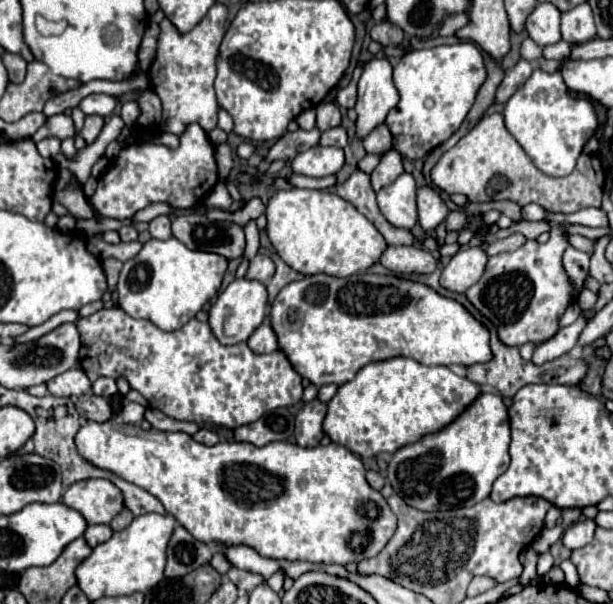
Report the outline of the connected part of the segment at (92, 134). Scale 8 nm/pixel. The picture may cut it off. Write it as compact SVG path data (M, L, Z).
M96 114L86 116L86 120L84 120L84 128L82 128L80 134L82 134L82 138L90 144L90 142L100 134L102 126L104 126L104 118L102 118L102 116L96 116Z

